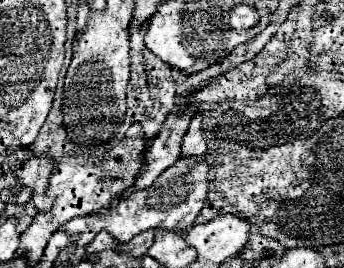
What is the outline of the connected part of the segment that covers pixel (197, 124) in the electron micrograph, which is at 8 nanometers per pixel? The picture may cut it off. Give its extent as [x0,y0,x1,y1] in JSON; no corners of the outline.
[181,113,207,157]

